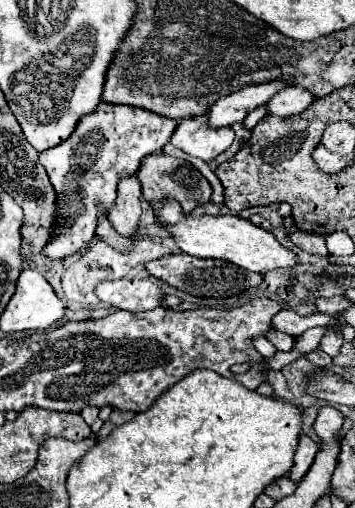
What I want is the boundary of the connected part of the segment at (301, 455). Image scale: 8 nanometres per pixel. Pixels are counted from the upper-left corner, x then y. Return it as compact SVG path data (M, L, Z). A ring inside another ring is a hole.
M304 434L300 438L300 444L298 444L298 450L296 450L296 456L294 456L294 466L290 470L290 480L292 482L298 484L304 478L304 474L310 470L310 466L314 462L316 452L318 452L318 442L308 440L308 436Z

